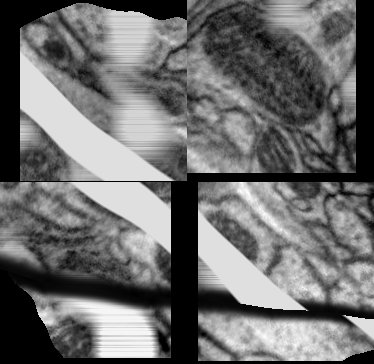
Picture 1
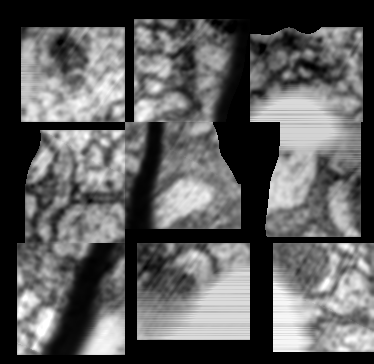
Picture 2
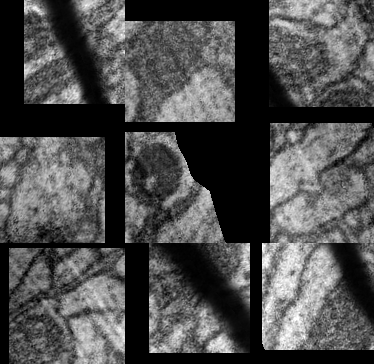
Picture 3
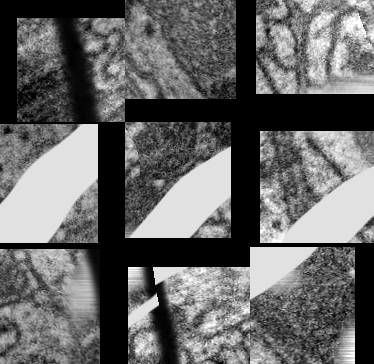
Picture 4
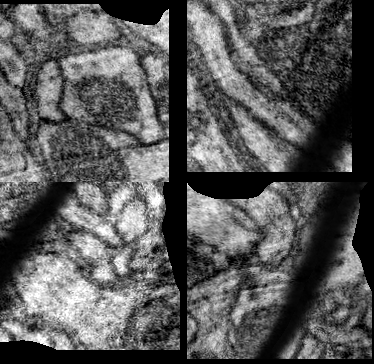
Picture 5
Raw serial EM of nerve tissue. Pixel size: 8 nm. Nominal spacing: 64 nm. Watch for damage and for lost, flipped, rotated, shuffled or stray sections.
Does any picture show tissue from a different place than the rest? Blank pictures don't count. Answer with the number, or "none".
1

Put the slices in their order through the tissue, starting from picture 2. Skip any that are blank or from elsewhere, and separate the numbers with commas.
2, 5, 4, 3

